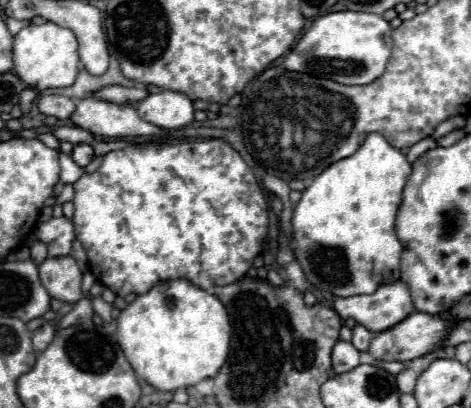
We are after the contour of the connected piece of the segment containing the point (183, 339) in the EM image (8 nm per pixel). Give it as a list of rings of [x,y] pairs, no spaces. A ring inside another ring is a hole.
[[[188,280],[160,282],[150,292],[136,296],[118,318],[118,342],[134,372],[158,390],[190,388],[204,378],[214,378],[230,352],[230,320],[224,304],[210,292],[194,286]]]

